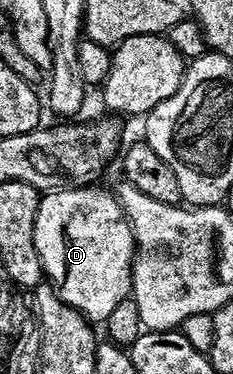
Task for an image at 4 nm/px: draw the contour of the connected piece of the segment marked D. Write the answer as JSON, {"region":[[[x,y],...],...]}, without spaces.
{"region":[[[64,187],[54,191],[47,191],[40,196],[39,206],[37,207],[37,219],[33,223],[33,243],[37,247],[37,255],[43,264],[43,272],[46,280],[54,285],[59,297],[69,307],[73,307],[82,317],[87,318],[92,323],[106,322],[109,311],[117,307],[117,303],[128,300],[131,297],[131,270],[135,264],[135,236],[131,230],[131,224],[128,223],[123,209],[119,206],[119,198],[114,192],[107,189],[95,189],[96,187]]]}

